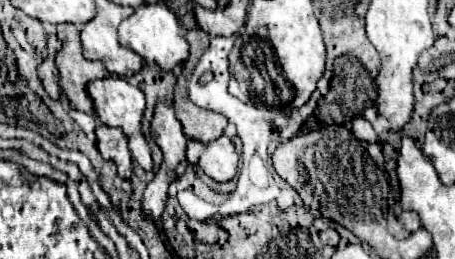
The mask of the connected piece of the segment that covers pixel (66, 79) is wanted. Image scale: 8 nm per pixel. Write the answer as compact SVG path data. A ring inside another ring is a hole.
M59 24L57 36L63 42L63 48L57 56L59 64L59 82L63 94L69 98L71 106L95 116L93 100L87 92L87 84L97 78L105 78L105 66L101 62L91 62L81 54L79 30L75 24Z

